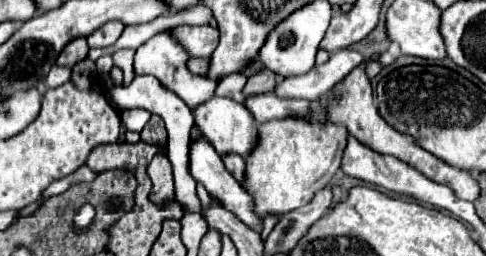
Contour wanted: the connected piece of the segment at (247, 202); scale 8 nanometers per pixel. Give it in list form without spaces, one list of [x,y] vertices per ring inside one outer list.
[[[198,136],[190,142],[190,176],[200,182],[212,198],[216,198],[224,208],[228,208],[232,214],[236,214],[246,226],[254,228],[260,218],[252,212],[252,198],[242,190],[242,186],[228,174],[228,170],[222,164],[222,158],[218,152],[204,140],[204,136]]]

